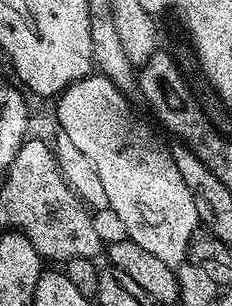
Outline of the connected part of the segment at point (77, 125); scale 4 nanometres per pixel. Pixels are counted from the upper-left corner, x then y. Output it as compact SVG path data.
M92 74L81 80L74 80L71 85L57 97L59 105L55 108L55 116L59 119L59 128L67 135L67 140L95 167L95 176L103 187L103 196L109 207L115 211L117 219L123 223L126 239L137 242L141 250L149 250L161 262L172 266L187 256L187 247L195 236L195 228L200 227L199 215L191 187L181 178L177 170L177 162L173 162L171 149L155 137L155 132L147 124L142 124L137 117L131 116L131 108L127 105L128 97L119 91L109 78Z

